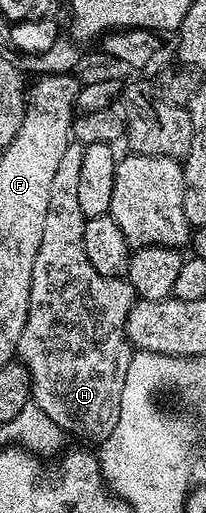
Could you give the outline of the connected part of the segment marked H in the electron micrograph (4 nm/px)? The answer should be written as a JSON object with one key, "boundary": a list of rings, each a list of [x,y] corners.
{"boundary":[[[69,141],[66,152],[62,152],[60,163],[54,180],[50,187],[50,205],[46,211],[46,224],[42,228],[42,244],[38,244],[38,256],[34,256],[34,272],[30,280],[30,300],[28,301],[28,311],[26,312],[26,324],[22,328],[22,336],[16,345],[16,352],[19,361],[23,362],[29,372],[31,382],[31,401],[40,409],[40,413],[48,417],[48,421],[58,424],[59,430],[65,435],[76,438],[89,438],[93,444],[99,444],[105,438],[110,438],[114,432],[114,424],[118,424],[118,412],[120,411],[120,401],[122,400],[122,384],[126,380],[126,368],[130,368],[130,360],[134,353],[134,347],[128,340],[128,313],[132,310],[137,301],[136,294],[132,291],[132,285],[124,278],[111,278],[102,276],[90,264],[86,256],[86,248],[82,248],[82,232],[84,231],[85,216],[82,208],[78,205],[78,179],[82,169],[82,156],[84,147],[79,142]]]}

